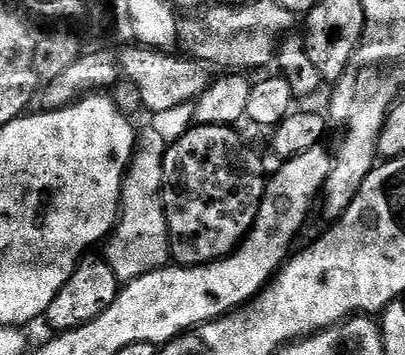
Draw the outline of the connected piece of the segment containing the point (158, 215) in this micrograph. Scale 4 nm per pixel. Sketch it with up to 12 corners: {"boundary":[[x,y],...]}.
{"boundary":[[152,127],[126,171],[105,259],[125,283],[171,260],[167,144]]}

